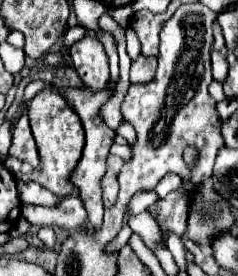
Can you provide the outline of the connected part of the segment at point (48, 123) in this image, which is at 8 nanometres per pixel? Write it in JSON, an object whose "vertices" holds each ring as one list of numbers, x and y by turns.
{"vertices":[[53,89,37,93,29,101,27,115,31,119,31,129,33,129,33,137,37,141,41,165,39,165,39,171,21,175,19,179,23,183,29,183,29,181,41,183,57,197,69,197,71,193,75,193,75,187,71,187,71,171,75,171,75,163,79,163,79,155,83,153,83,145,85,145,83,125,81,125,79,117,69,107,69,103,63,99,63,95]]}

